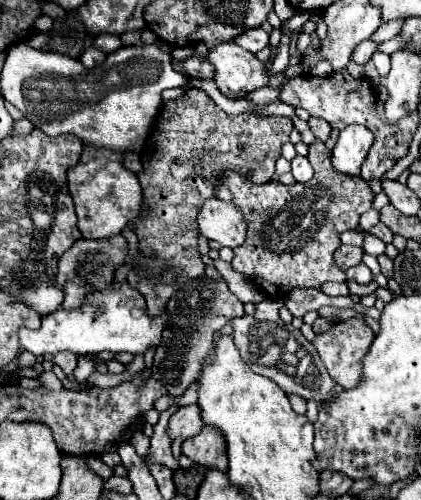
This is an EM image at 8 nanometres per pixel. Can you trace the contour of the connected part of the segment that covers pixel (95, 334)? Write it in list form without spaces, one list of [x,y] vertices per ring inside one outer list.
[[[128,282],[122,284],[120,290],[114,286],[104,288],[102,292],[88,294],[86,302],[78,310],[56,310],[50,316],[42,318],[42,326],[38,330],[20,328],[20,348],[32,352],[34,356],[56,354],[70,350],[72,354],[100,354],[102,350],[108,352],[130,352],[130,354],[144,354],[150,344],[158,346],[162,338],[162,330],[166,328],[168,320],[166,314],[150,320],[146,314],[146,302],[140,292],[132,290]]]

